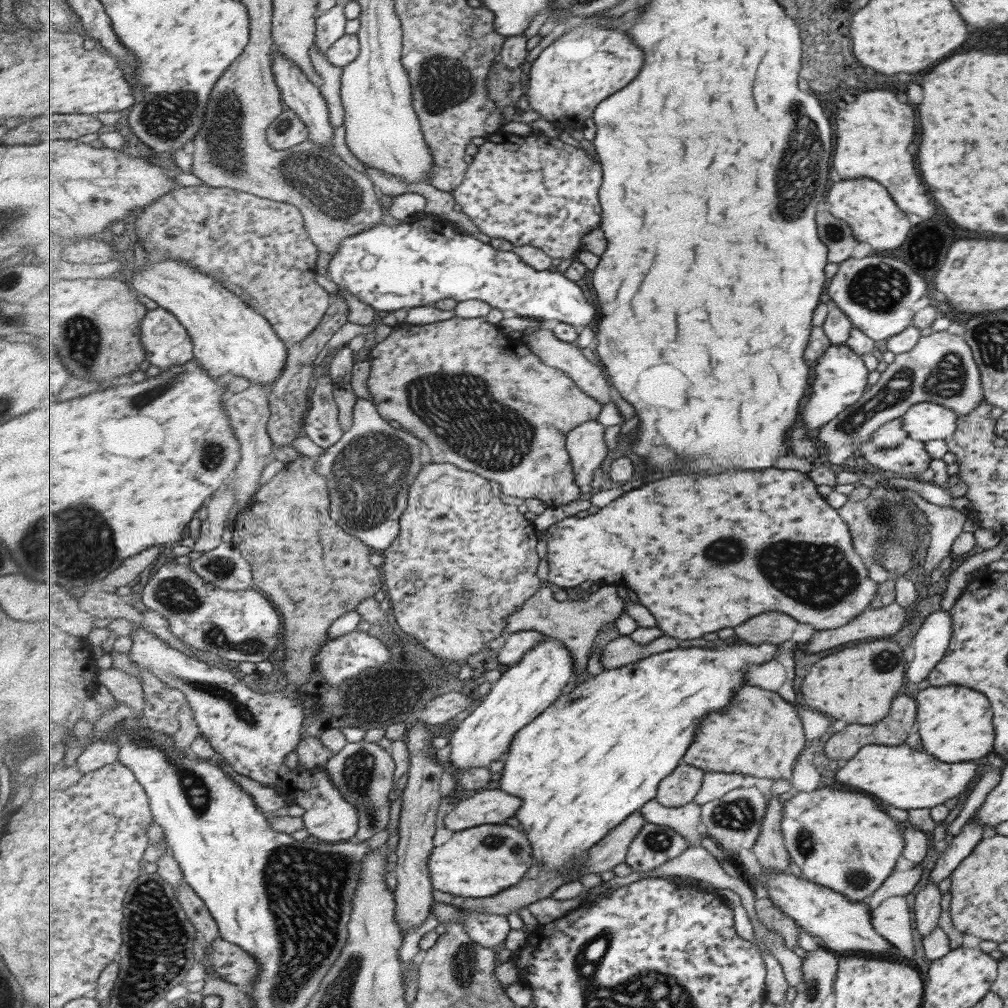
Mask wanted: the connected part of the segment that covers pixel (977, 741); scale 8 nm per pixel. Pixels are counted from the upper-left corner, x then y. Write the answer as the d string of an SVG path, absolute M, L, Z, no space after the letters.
M927 686L915 696L917 730L927 754L941 762L958 763L979 760L991 752L994 730L991 708L983 694L961 686Z

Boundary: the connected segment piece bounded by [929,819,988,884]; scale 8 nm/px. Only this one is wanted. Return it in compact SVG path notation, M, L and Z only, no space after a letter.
M968 819L960 832L954 836L935 861L929 880L937 884L951 874L951 871L973 850L973 847L988 833L984 826Z

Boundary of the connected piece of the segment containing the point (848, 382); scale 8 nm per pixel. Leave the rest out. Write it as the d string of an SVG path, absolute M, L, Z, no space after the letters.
M844 344L829 345L826 351L818 359L815 359L813 378L811 378L810 384L811 394L806 394L807 402L802 408L800 420L803 421L807 431L823 427L859 400L869 387L867 373L861 358L850 347Z

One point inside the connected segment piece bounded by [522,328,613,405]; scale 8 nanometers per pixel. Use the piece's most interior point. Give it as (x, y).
(566, 356)

